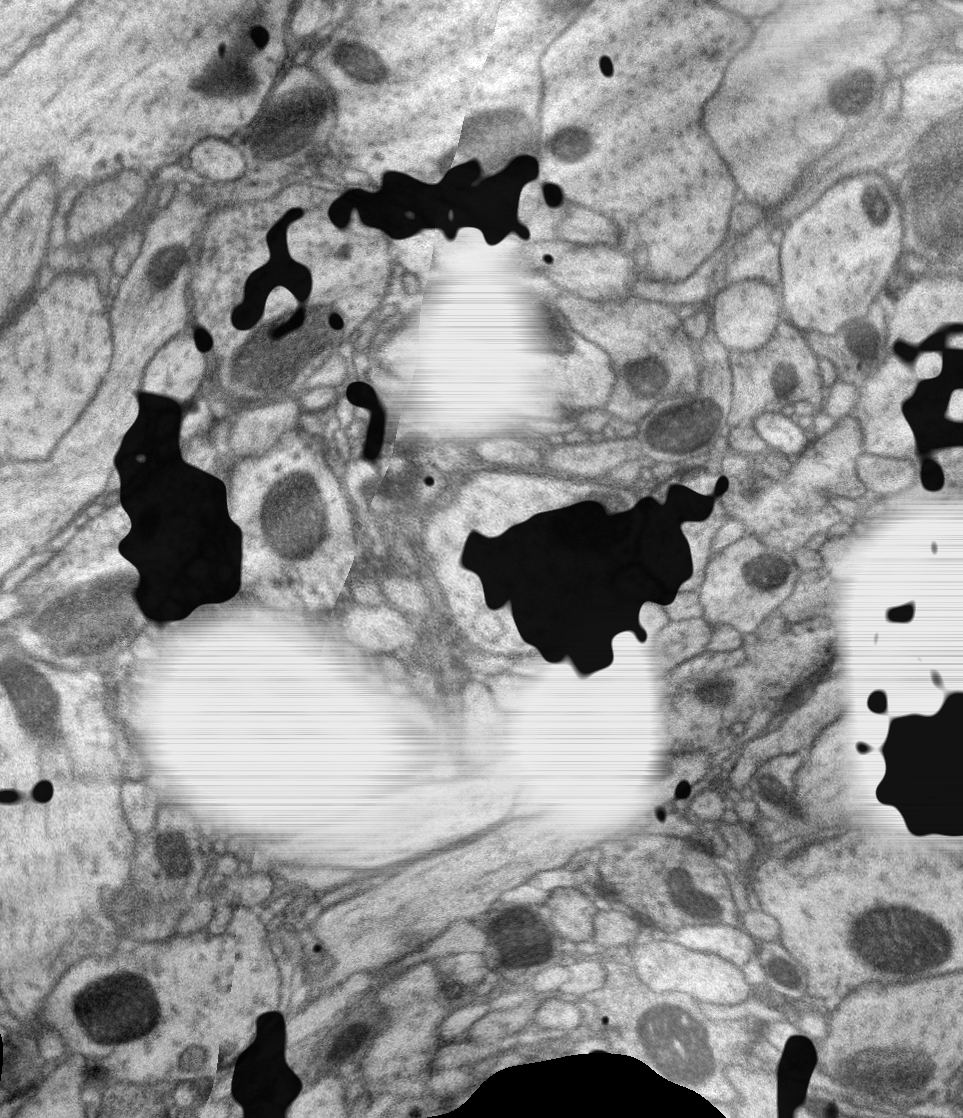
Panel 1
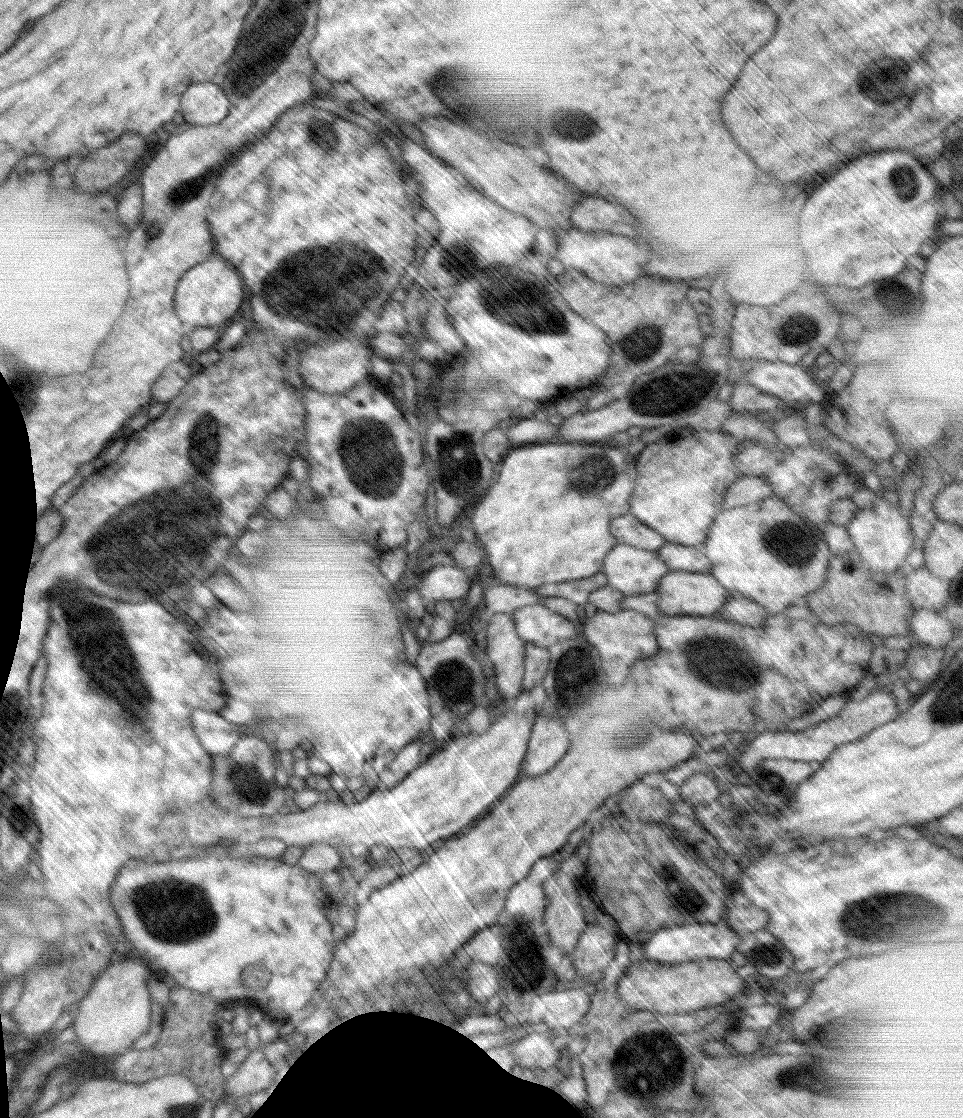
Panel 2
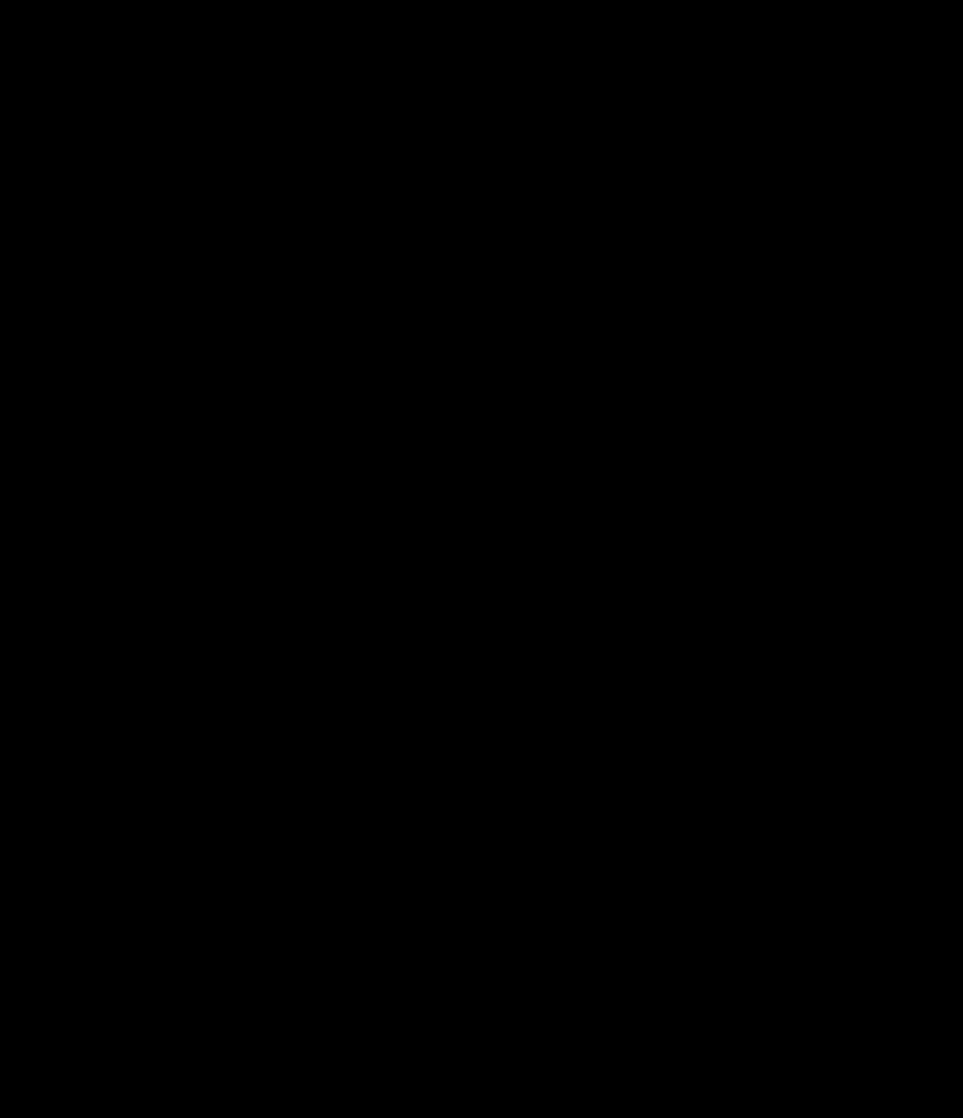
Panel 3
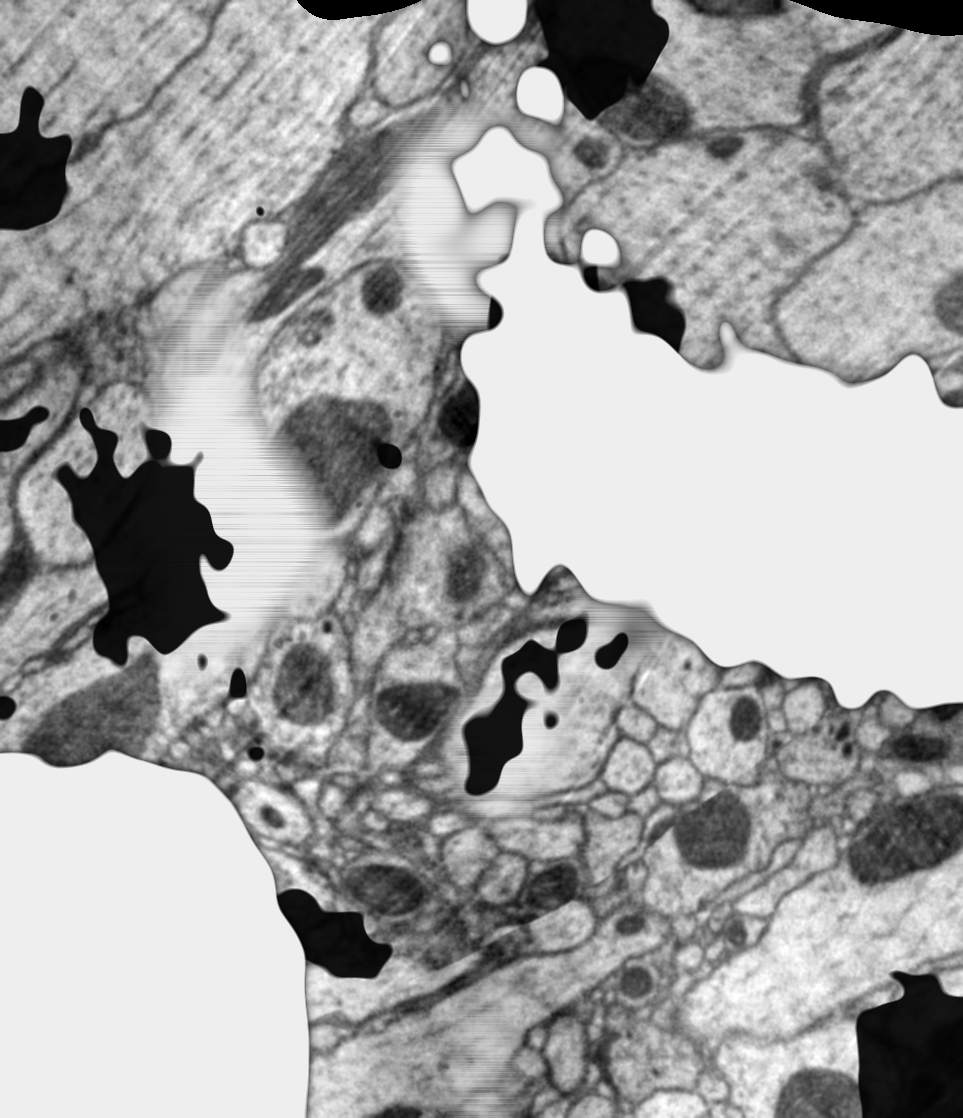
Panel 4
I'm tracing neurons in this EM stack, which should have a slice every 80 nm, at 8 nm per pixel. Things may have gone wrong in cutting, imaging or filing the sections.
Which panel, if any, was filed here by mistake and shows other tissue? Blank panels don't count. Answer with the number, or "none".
none

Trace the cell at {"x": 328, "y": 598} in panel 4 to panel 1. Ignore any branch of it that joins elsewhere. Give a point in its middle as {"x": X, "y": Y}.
{"x": 257, "y": 431}

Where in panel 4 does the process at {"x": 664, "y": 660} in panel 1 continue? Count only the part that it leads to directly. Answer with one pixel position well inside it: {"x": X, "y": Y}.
{"x": 675, "y": 781}

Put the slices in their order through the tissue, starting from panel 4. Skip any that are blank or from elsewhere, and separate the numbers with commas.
4, 2, 1

